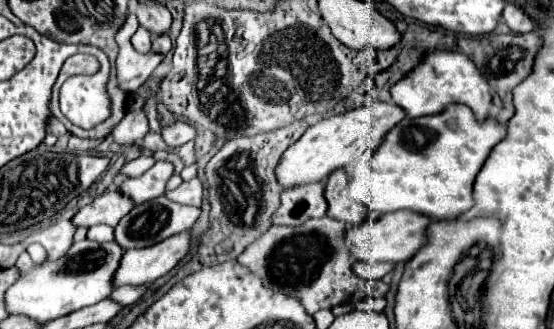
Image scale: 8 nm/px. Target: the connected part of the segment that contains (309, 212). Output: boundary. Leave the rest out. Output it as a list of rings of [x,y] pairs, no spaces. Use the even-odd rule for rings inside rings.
[[[323,182],[301,184],[287,188],[281,194],[281,208],[273,216],[273,224],[299,226],[311,218],[321,218],[327,212],[327,200],[323,196]]]

